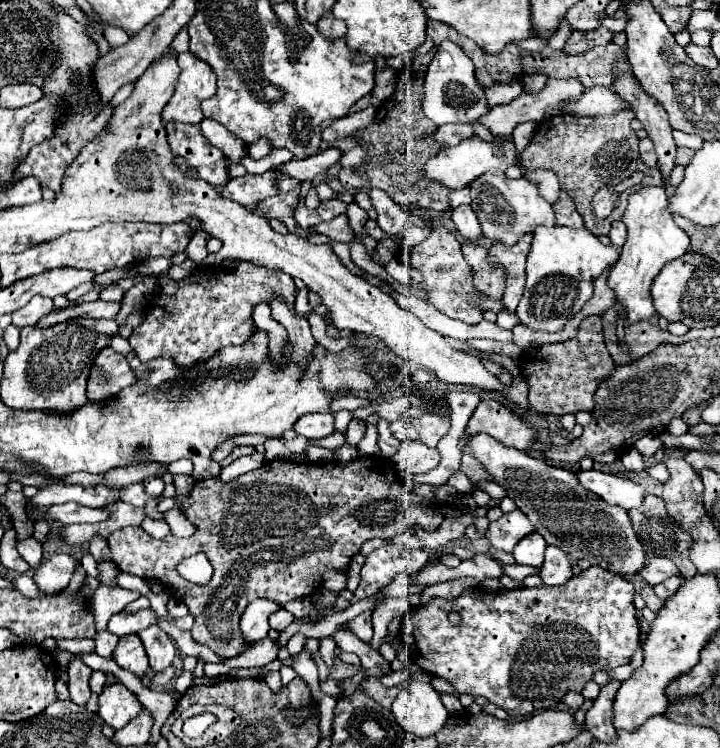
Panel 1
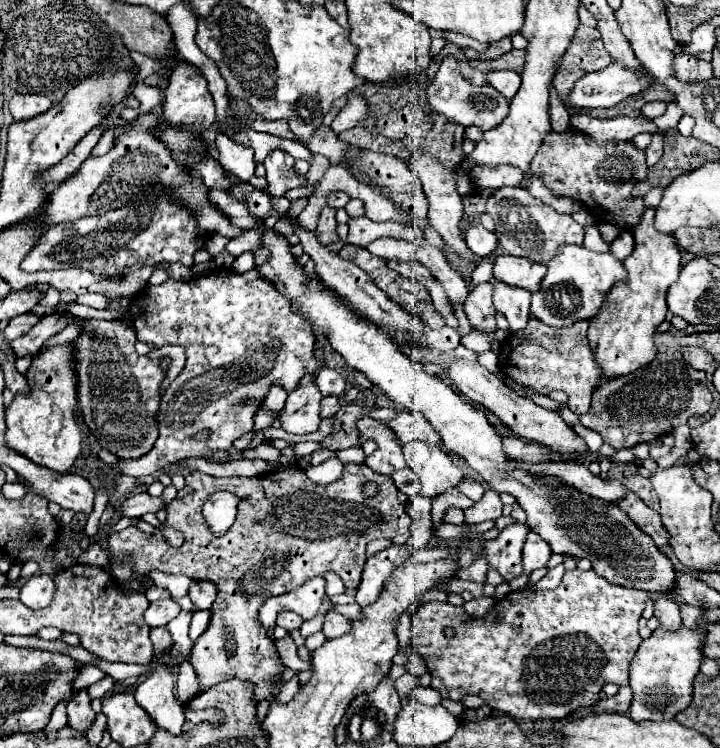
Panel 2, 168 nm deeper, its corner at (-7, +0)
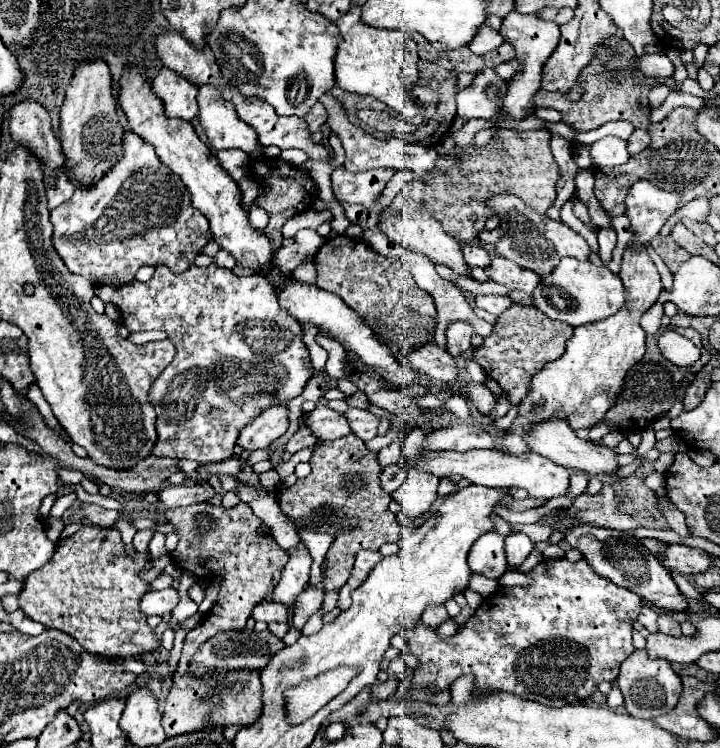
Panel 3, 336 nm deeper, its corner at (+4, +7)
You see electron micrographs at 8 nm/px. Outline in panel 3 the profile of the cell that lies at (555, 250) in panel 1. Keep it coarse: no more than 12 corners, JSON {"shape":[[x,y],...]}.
{"shape":[[563,258],[533,292],[535,306],[573,328],[625,304],[603,264]]}

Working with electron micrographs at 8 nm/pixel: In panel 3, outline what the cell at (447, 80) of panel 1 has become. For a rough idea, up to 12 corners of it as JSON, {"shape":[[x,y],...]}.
{"shape":[[481,70],[457,94],[457,114],[493,118],[509,82]]}

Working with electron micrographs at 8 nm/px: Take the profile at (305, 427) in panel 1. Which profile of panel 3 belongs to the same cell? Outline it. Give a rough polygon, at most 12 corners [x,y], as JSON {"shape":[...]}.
{"shape":[[271,406],[241,428],[245,452],[269,448],[287,432],[287,406]]}

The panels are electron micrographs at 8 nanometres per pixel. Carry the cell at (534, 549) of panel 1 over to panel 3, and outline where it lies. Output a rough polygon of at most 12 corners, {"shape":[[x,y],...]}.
{"shape":[[525,534],[505,538],[507,564],[519,568],[533,542]]}

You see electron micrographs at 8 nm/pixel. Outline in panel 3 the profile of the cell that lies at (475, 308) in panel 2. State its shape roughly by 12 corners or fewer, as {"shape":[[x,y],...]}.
{"shape":[[465,322],[447,328],[447,352],[457,358],[471,348],[473,328]]}

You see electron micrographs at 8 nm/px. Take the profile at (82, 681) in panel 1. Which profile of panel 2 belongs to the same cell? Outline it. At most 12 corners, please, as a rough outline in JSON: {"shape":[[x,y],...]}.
{"shape":[[86,689],[68,703],[68,725],[88,731],[94,711]]}

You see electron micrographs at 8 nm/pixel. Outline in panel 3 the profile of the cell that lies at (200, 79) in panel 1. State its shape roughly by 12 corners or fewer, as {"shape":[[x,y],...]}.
{"shape":[[169,68],[153,80],[153,92],[171,118],[193,120],[197,86]]}

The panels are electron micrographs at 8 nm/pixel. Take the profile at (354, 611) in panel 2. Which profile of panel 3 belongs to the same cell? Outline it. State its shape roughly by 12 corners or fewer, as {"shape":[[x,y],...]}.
{"shape":[[261,602],[253,618],[285,622],[293,608],[277,602]]}

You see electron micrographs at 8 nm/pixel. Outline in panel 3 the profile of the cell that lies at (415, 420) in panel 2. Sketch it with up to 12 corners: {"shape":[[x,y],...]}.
{"shape":[[347,408],[345,420],[363,442],[377,436],[377,416]]}

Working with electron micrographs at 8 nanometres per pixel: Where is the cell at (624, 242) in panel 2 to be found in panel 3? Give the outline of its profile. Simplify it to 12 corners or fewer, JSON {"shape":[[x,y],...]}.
{"shape":[[599,230],[599,258],[611,262],[617,244],[615,230]]}

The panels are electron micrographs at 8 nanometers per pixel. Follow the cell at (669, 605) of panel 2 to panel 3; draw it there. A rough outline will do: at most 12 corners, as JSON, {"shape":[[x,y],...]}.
{"shape":[[667,612],[659,616],[659,630],[669,636],[681,636],[679,622]]}

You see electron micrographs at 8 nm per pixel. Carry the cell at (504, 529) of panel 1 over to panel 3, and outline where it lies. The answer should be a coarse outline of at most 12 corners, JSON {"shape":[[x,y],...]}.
{"shape":[[497,532],[469,550],[471,572],[497,580],[507,570]]}

